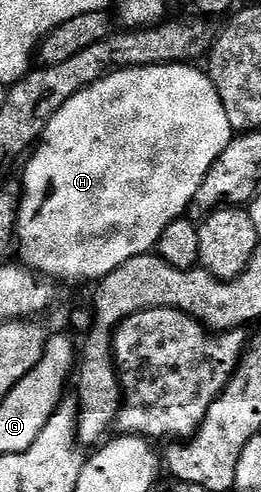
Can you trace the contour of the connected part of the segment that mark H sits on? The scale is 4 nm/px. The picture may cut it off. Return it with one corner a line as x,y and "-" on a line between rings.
193,64
145,65
107,73
87,89
72,95
72,99
68,99
68,103
64,103
64,107
60,107
60,111
52,115
48,127
42,132
41,144
33,150
32,156
25,162
26,174
23,175
22,181
20,180
16,234
16,253
18,249
19,255
22,256
21,264
31,271
37,271
46,279
55,277
58,281
97,283
112,271
116,271
116,267
128,263
128,259
151,252
157,246
160,235
164,235
164,227
187,216
196,191
200,191
200,183
204,183
212,163
216,163
224,147
228,147
228,143
234,140
235,136
236,130
232,127
232,123
228,123
228,111
224,111
224,103
220,103
220,95
212,83
209,72
202,70
201,73

